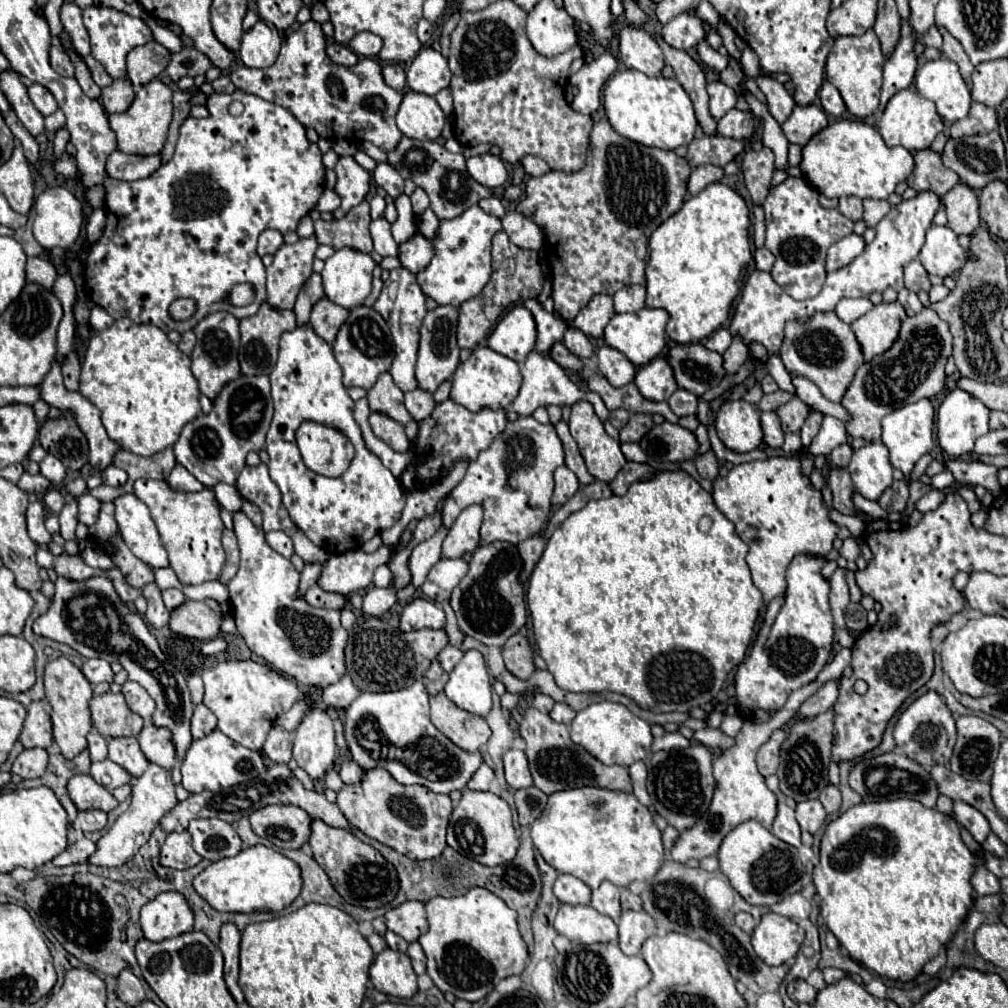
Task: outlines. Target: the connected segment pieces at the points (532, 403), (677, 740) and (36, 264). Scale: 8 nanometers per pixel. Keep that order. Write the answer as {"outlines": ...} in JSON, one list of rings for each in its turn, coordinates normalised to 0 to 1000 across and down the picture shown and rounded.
{"outlines":[[[[527,348],[519,362],[517,362],[517,372],[519,372],[519,382],[517,388],[513,392],[513,396],[507,400],[507,406],[513,410],[513,414],[525,414],[535,402],[543,404],[543,402],[555,402],[555,404],[566,404],[572,398],[584,398],[590,404],[590,410],[596,418],[600,418],[604,414],[604,408],[600,404],[600,400],[596,398],[596,394],[590,389],[576,388],[563,372],[561,366],[557,366],[557,362],[553,362],[547,354],[537,354],[537,350]]],[[[660,727],[656,731],[650,731],[648,735],[648,747],[650,745],[664,745],[664,743],[672,743],[672,741],[680,741],[684,739],[684,733],[680,733],[676,727]]],[[[29,255],[27,257],[27,279],[37,279],[39,283],[45,283],[45,287],[51,289],[53,279],[57,277],[55,265],[45,255]]]]}

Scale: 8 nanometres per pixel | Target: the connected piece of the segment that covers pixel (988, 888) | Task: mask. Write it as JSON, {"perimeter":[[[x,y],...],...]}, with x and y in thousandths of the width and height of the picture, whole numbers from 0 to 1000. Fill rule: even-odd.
{"perimeter":[[[969,858],[969,864],[963,870],[963,878],[967,880],[969,888],[987,888],[987,886],[991,886],[991,872],[981,862],[977,862],[975,858]]]}

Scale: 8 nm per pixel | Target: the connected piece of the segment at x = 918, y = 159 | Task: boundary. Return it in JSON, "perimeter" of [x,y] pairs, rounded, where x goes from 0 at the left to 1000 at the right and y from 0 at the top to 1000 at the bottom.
{"perimeter":[[[914,148],[908,152],[908,168],[900,178],[902,186],[906,186],[908,189],[926,189],[936,195],[949,182],[949,172],[936,166],[932,152],[924,148]]]}

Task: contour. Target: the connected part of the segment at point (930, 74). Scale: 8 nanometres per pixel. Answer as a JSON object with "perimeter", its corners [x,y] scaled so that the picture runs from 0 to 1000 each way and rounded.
{"perimeter":[[[941,59],[920,61],[908,72],[912,94],[924,98],[936,120],[947,122],[961,112],[963,94],[949,64]]]}

